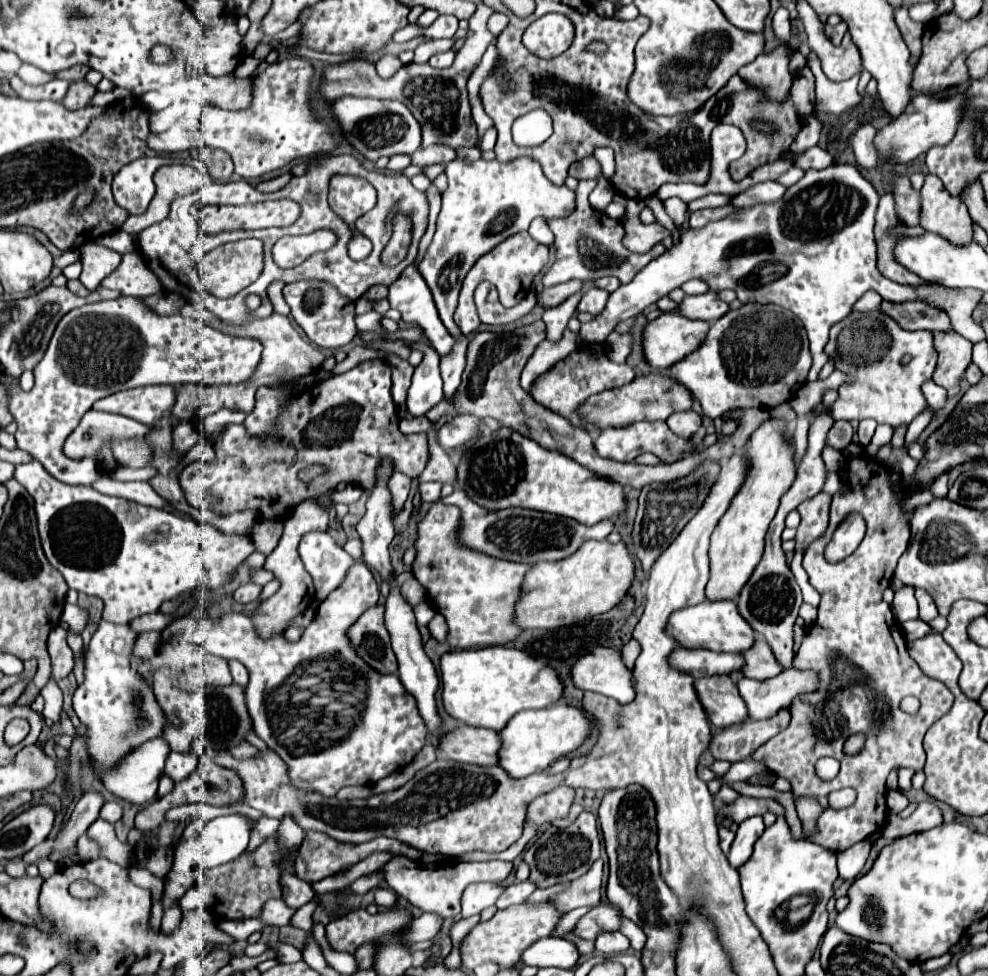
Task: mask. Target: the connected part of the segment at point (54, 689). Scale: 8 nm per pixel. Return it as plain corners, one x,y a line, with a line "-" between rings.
50,677
50,681
46,683
46,687
40,691
40,695
44,697
44,709
42,715
46,719
50,719
54,725
60,725
60,713
62,713
62,691
56,685
56,681

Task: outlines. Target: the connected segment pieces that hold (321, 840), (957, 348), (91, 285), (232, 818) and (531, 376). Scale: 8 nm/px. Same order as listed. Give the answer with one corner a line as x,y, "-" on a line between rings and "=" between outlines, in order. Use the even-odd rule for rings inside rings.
308,831
302,845
300,845
300,851
296,853
296,861
294,861
294,869
290,867
290,873
296,873
298,879
306,881
306,883
316,883
328,875
334,875
338,873
340,869
346,869
362,859
366,859
372,851
376,849
382,849
382,851
400,851
402,855
410,857
410,859
420,859
420,851
412,849
412,847
406,847
404,843
398,843
394,839
388,839
388,837
378,837
378,839
372,839
368,843
362,843
362,845
346,845
346,843
340,843
340,841
334,841
332,837
328,837
326,833
316,833
316,831
=
932,331
934,349
938,351
938,363
934,369
934,383
948,391
948,397
958,399
960,377
972,359
972,343
956,331
=
88,242
80,247
80,263
82,273
80,281
88,291
98,289
102,280
111,274
120,264
121,255
97,242
=
226,815
226,817
216,817
208,823
200,823
200,829
196,835
188,837
184,843
176,847
174,855
174,865
172,871
166,875
166,897
164,897
164,907
170,907
174,899
180,899
186,887
190,885
190,871
192,869
212,869
216,865
228,863
244,853
248,847
248,835
250,835
250,819
242,815
=
566,331
562,341
558,341
558,343
542,341
522,371
522,387
530,389
534,379
538,379
542,373
552,369
558,361
562,361
566,355
570,355
576,347
578,347
578,337
570,331

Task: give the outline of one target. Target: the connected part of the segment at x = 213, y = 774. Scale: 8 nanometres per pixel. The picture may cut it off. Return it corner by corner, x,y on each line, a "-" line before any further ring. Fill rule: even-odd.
198,763
196,771
186,779
178,781
174,789
162,797
164,805
186,805
186,803
208,803
208,805
228,805
242,799
240,777
216,763

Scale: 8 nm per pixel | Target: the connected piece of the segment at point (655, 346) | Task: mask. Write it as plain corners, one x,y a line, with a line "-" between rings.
670,313
660,315
658,319
648,321
644,325
644,333
642,333
644,359
648,359
648,363
652,367
658,367
658,369
672,367
676,361
680,361
682,357
686,357
688,353
692,353
694,349
700,347
708,327
710,325
706,321
692,321
692,319
686,319
682,315
670,315

